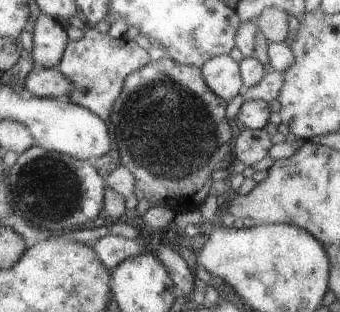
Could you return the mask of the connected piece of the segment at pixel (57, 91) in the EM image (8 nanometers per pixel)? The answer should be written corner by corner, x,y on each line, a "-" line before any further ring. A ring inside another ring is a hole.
35,68
26,76
25,88
36,97
50,99
66,99
73,86
57,68

